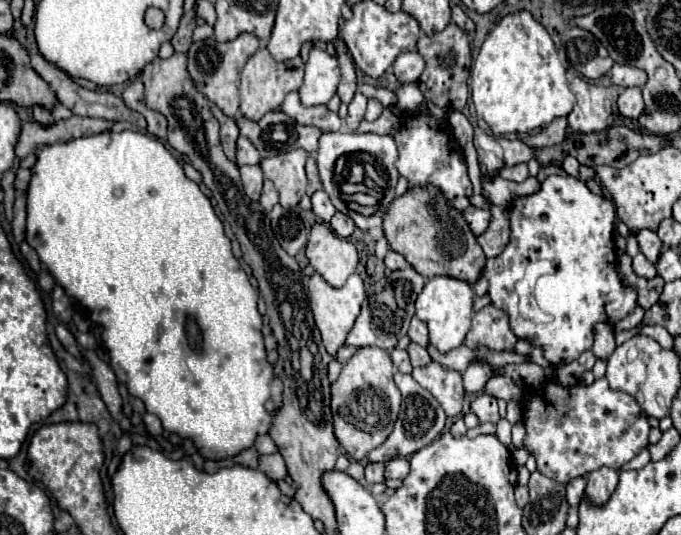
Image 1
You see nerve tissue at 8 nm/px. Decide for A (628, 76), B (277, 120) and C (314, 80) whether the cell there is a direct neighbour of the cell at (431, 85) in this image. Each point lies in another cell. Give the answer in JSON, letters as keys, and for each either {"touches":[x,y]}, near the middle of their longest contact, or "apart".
{"A":"apart","B":"apart","C":"apart"}

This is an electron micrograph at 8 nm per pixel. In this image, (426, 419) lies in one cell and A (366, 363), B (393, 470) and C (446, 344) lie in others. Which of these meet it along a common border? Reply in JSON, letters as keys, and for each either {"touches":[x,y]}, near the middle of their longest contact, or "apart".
{"A":{"touches":[395,419]},"B":{"touches":[395,457]},"C":"apart"}

